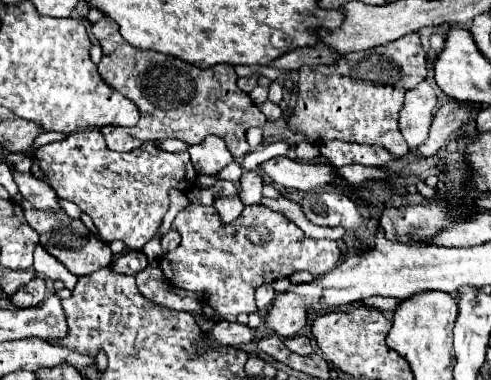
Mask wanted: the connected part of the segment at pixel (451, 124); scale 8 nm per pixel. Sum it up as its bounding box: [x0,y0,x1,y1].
[416,102,472,158]

